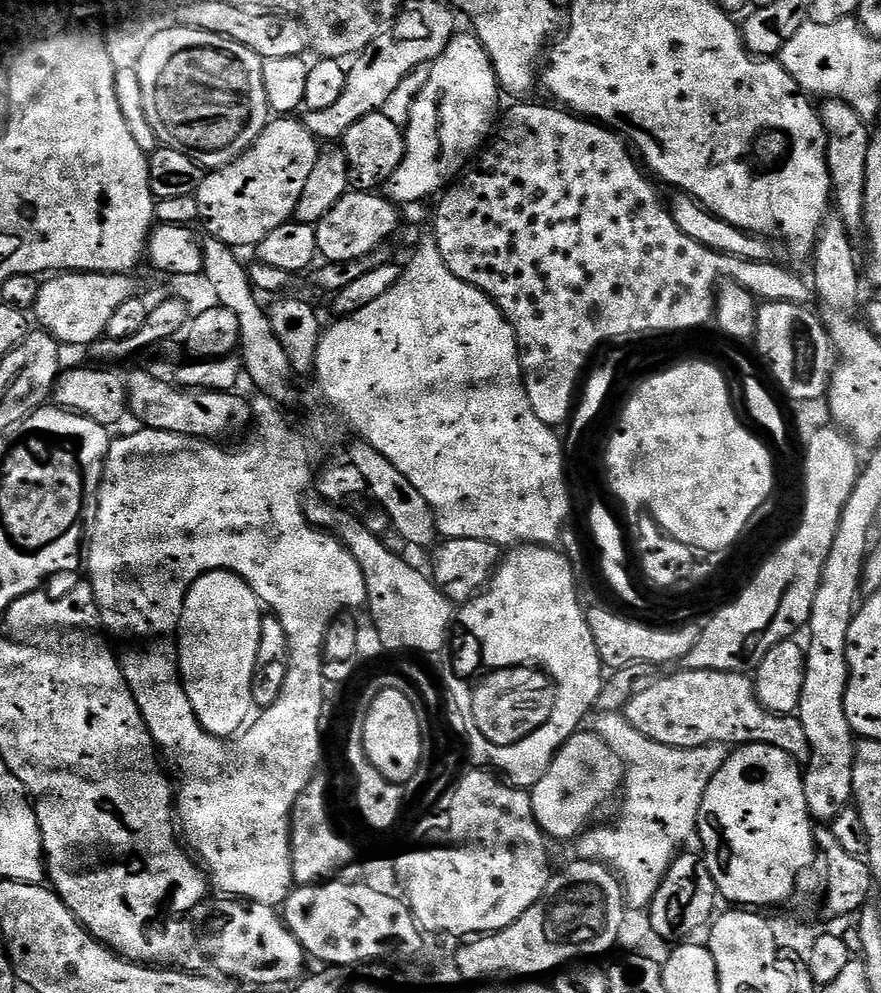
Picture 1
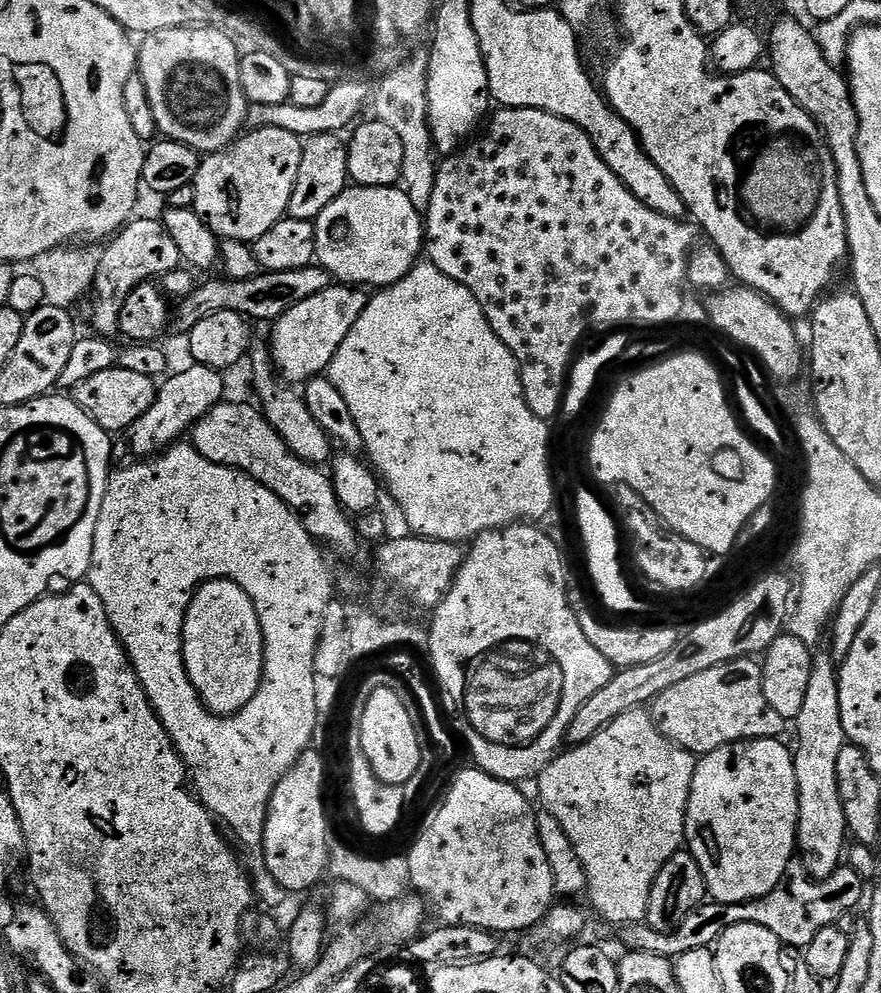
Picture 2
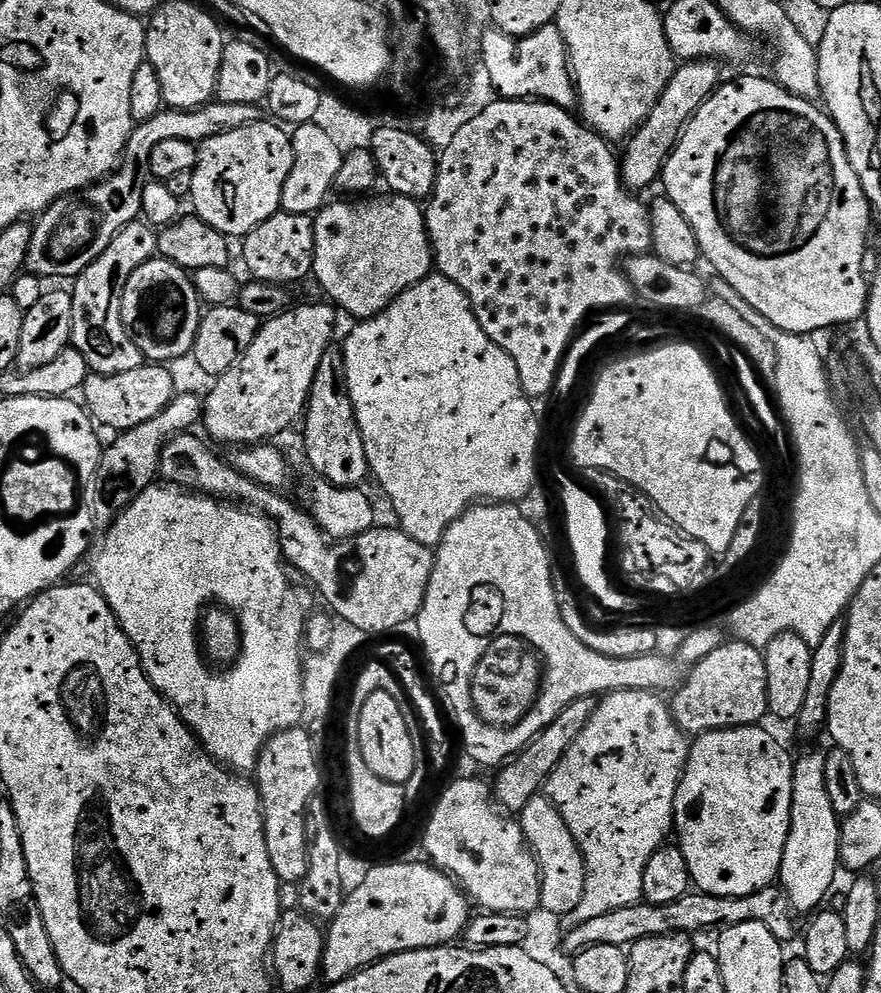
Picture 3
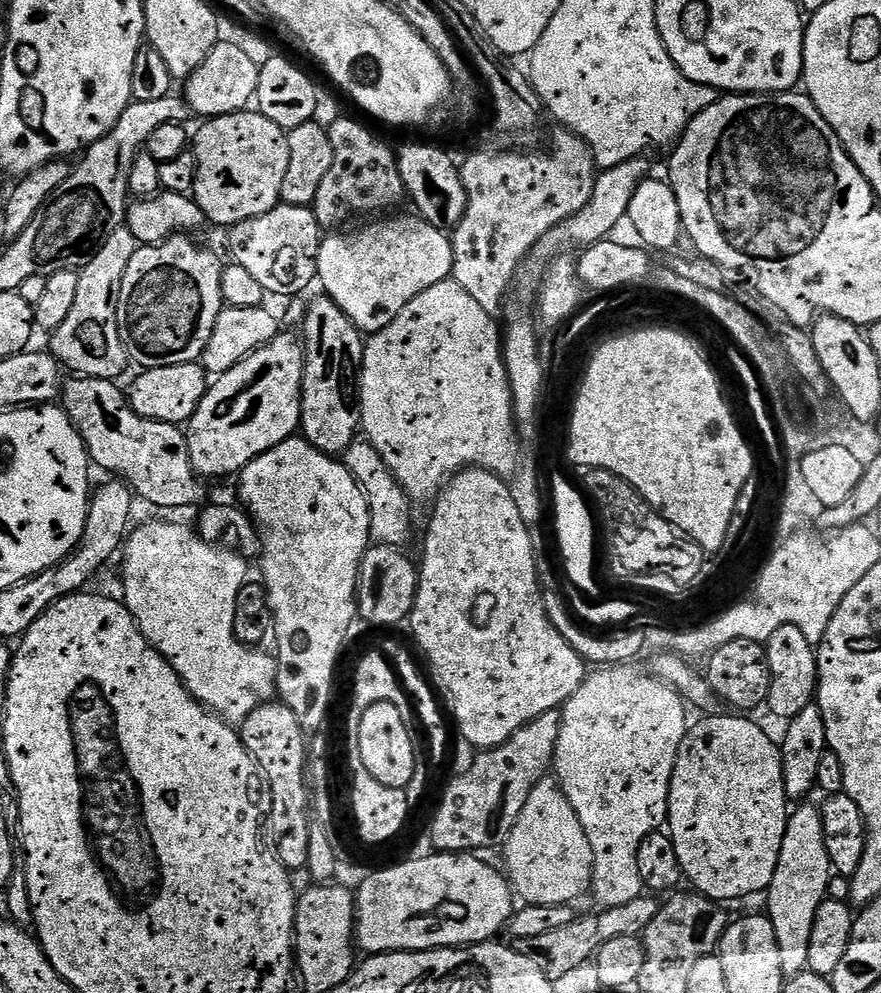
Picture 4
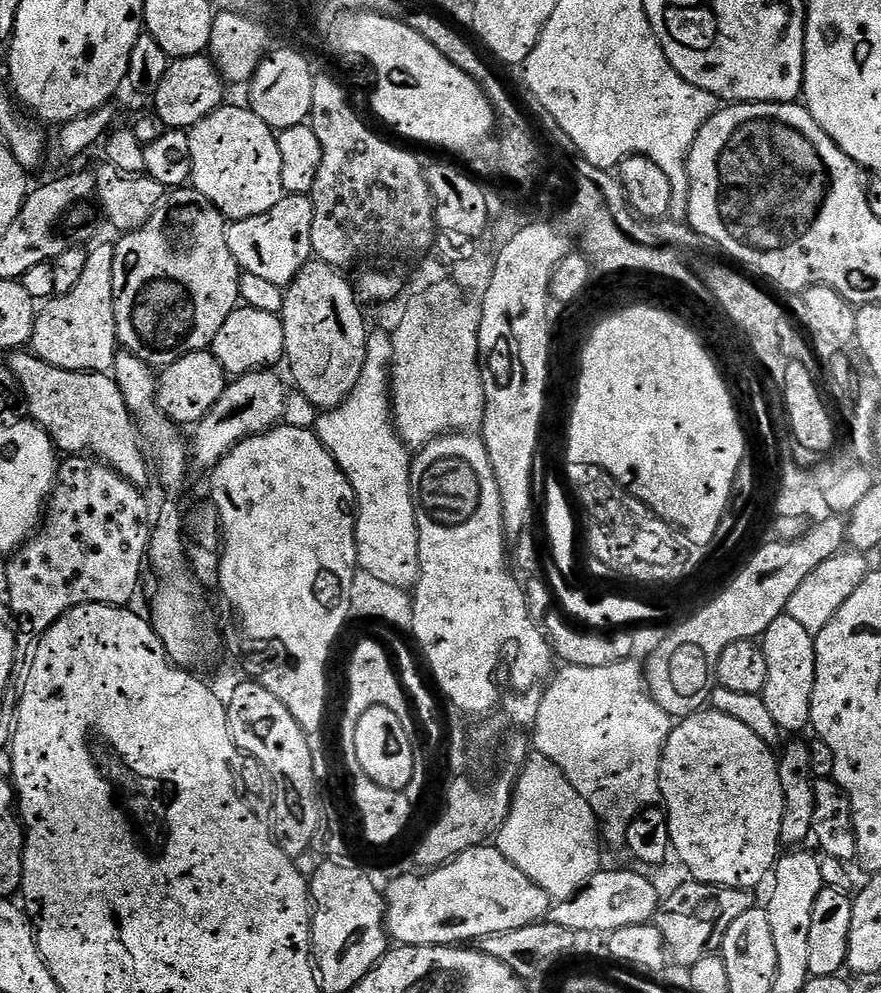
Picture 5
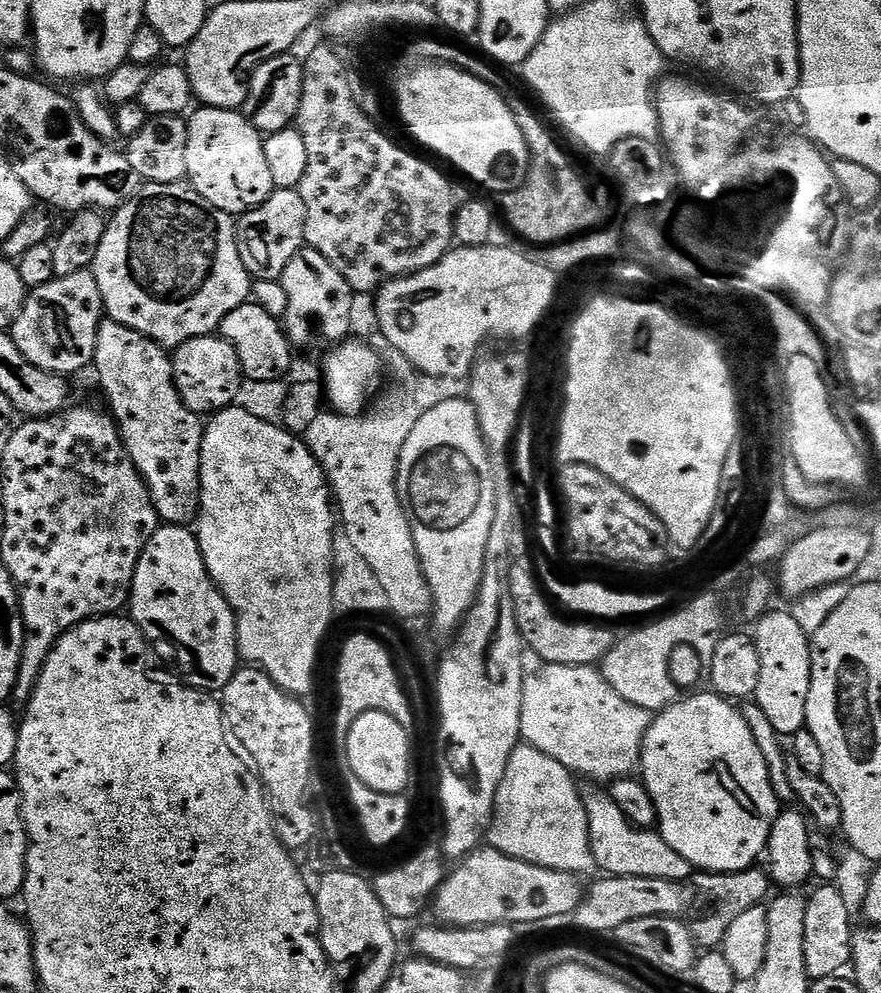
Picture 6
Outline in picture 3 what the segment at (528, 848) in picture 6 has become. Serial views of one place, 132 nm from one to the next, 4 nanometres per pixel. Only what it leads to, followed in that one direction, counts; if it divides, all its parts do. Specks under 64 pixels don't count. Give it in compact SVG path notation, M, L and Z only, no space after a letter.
M541 794L533 798L524 811L518 816L520 824L524 828L524 836L528 839L528 846L540 863L540 881L542 882L542 898L540 903L545 913L556 918L563 918L568 912L572 912L582 902L584 887L586 886L586 874L584 873L584 855L580 853L580 847L570 834L566 822L560 811L555 808L547 795Z

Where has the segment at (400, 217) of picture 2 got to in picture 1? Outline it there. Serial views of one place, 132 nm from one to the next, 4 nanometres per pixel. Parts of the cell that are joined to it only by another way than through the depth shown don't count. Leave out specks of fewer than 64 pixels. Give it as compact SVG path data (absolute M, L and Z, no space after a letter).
M349 191L348 195L336 203L334 210L320 219L320 223L315 225L316 237L318 238L317 253L328 262L350 262L350 258L362 258L369 256L375 248L387 245L388 239L396 232L396 227L400 224L400 216L396 213L397 205L384 194L376 192Z

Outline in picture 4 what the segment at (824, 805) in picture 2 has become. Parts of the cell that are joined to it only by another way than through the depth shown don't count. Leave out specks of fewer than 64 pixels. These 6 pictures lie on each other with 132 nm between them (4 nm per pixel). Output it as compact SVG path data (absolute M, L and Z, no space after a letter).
M804 802L791 809L778 854L778 866L766 893L766 915L774 926L774 938L778 938L778 955L782 957L785 977L796 976L807 969L814 914L818 914L818 906L822 906L829 895L828 883L834 880L832 863L826 854L819 807L808 803L812 802Z

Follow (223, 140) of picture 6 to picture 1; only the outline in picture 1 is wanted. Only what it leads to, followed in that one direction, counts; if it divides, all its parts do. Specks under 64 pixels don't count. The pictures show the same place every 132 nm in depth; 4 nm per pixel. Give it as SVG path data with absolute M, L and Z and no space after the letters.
M273 119L239 158L205 175L195 198L200 211L199 223L204 224L207 235L237 250L251 244L259 246L270 230L278 230L278 226L295 217L298 198L302 198L302 189L314 171L320 149L303 119Z

